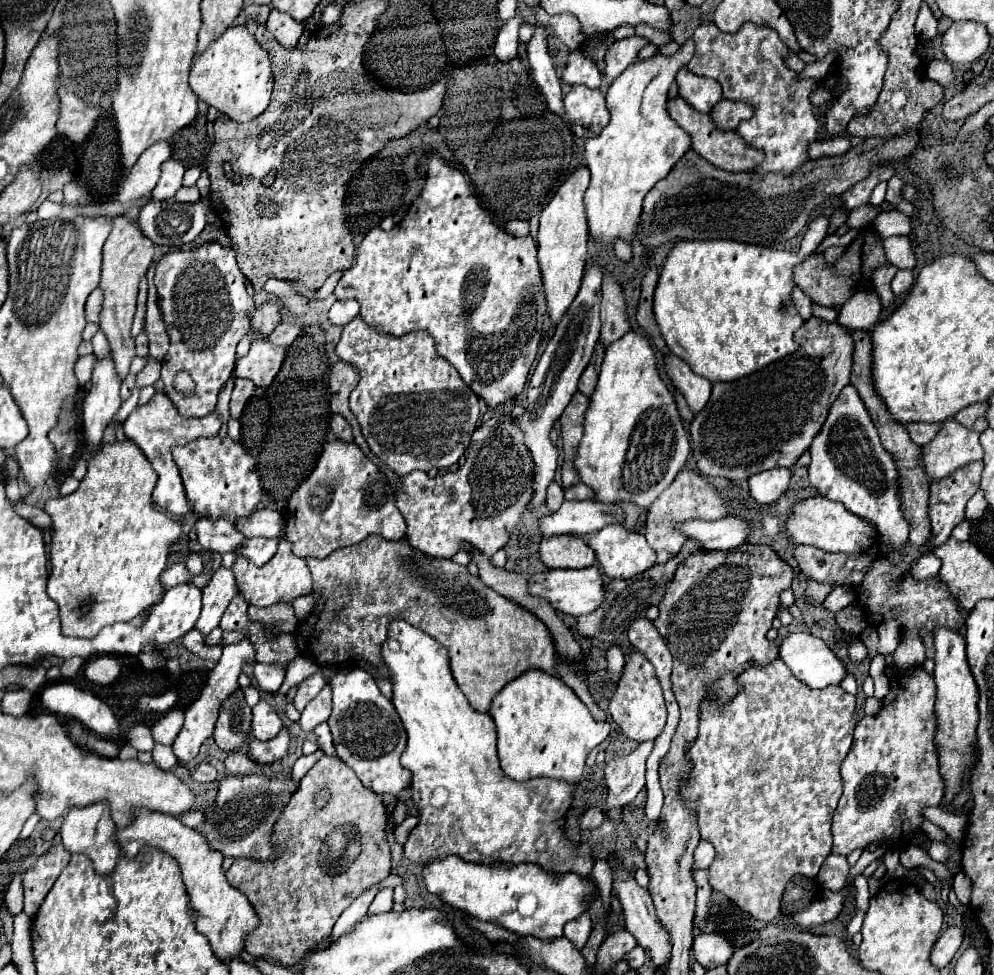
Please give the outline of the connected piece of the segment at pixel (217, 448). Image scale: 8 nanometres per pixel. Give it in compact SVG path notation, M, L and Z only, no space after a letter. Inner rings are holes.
M218 436L198 438L198 440L190 442L188 446L176 446L172 450L172 454L174 454L174 462L180 468L186 496L196 514L206 516L210 520L226 518L230 522L252 516L252 514L244 514L244 512L258 506L262 488L260 488L260 478L258 478L258 488L244 488L244 484L246 484L244 472L246 470L256 472L256 462L240 444L234 444L228 436L224 440L220 440ZM240 508L244 512L240 512Z

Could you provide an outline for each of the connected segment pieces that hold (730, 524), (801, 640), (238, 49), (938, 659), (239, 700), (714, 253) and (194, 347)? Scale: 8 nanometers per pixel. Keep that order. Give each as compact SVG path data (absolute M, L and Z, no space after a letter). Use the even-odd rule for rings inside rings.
M722 518L714 522L690 520L678 526L682 534L702 542L706 550L734 550L748 542L750 526L748 522L740 522L740 518Z
M790 634L780 644L780 658L792 674L810 688L828 688L840 684L846 676L846 666L826 646L824 640L812 634Z
M230 26L192 62L190 88L200 100L228 118L236 122L248 122L260 116L270 102L272 70L268 54L246 30L246 26Z
M938 628L934 632L934 684L936 684L936 744L940 748L940 774L946 782L948 800L960 790L960 778L972 762L978 726L978 690L966 662L964 634L952 628Z
M240 688L230 694L220 708L220 716L214 730L216 744L226 752L236 752L250 740L250 726L252 726L252 714L246 706L244 694Z
M818 216L798 254L734 240L678 242L664 262L654 292L654 316L670 352L712 384L734 382L796 352L792 336L804 320L790 296L792 268L816 250L826 230L828 218Z
M218 242L202 244L196 250L176 250L164 254L156 266L154 284L158 290L158 308L164 316L170 350L162 364L164 392L184 416L206 416L214 410L218 390L226 384L234 370L236 346L250 330L250 312L256 308L246 290L246 276L242 274L236 250L224 248ZM178 370L190 372L196 382L192 396L172 390L172 380Z

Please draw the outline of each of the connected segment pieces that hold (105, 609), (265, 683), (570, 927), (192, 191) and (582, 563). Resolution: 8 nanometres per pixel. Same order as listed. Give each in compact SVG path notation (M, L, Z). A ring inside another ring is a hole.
M116 440L114 444L104 444L102 450L98 450L96 454L92 454L92 458L88 460L88 472L84 476L84 480L80 482L78 490L72 492L70 496L60 496L54 500L46 502L46 512L52 518L52 550L50 550L50 562L52 562L52 574L48 578L48 596L60 606L60 620L62 620L62 632L66 636L84 636L84 638L94 638L104 626L112 626L116 622L130 622L134 620L138 614L150 610L152 606L156 606L156 602L160 602L160 598L164 596L164 590L160 586L160 572L166 568L166 560L170 554L172 544L178 542L178 538L182 536L182 524L178 520L172 520L170 516L166 516L164 512L160 512L154 504L152 504L152 490L156 484L156 472L152 470L152 464L148 462L148 458L144 458L144 452L136 446L136 442L132 440ZM82 604L88 604L90 608L86 612L82 612Z
M256 662L254 664L254 680L258 682L260 690L278 692L278 688L284 682L284 670L280 666L266 666L266 664Z
M588 912L582 914L580 918L568 922L568 924L564 926L564 936L566 936L578 950L586 944L590 932L592 932L592 920L590 920L590 914L588 914Z
M182 186L182 188L176 192L176 196L174 196L176 202L194 202L194 200L198 200L198 198L200 198L200 192L198 192L196 186L192 186L192 188Z
M554 536L540 542L542 562L556 568L588 568L596 562L594 550L578 536Z

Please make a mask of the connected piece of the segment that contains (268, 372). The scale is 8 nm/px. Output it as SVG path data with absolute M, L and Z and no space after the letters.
M264 340L252 342L250 350L244 358L236 362L236 376L252 380L256 386L270 386L274 376L278 374L282 360L286 356L286 348L272 348Z

